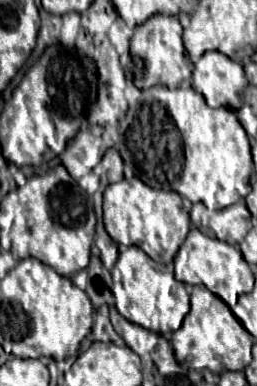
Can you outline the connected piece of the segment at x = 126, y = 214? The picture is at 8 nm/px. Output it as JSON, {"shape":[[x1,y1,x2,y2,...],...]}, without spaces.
{"shape":[[137,177,113,183,103,193,103,221,111,239,119,245,140,247,151,259,164,265,173,261,191,229,189,208,190,203,179,193,151,189]]}

